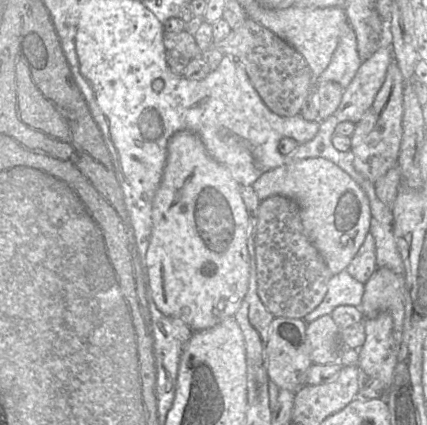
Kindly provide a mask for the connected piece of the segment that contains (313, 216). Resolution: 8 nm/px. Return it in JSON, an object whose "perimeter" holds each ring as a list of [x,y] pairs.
{"perimeter":[[[306,158],[262,174],[252,184],[252,187],[260,201],[273,195],[281,195],[295,200],[300,207],[304,232],[322,256],[331,274],[335,275],[347,269],[369,232],[371,212],[366,194],[345,171],[325,158]]]}

